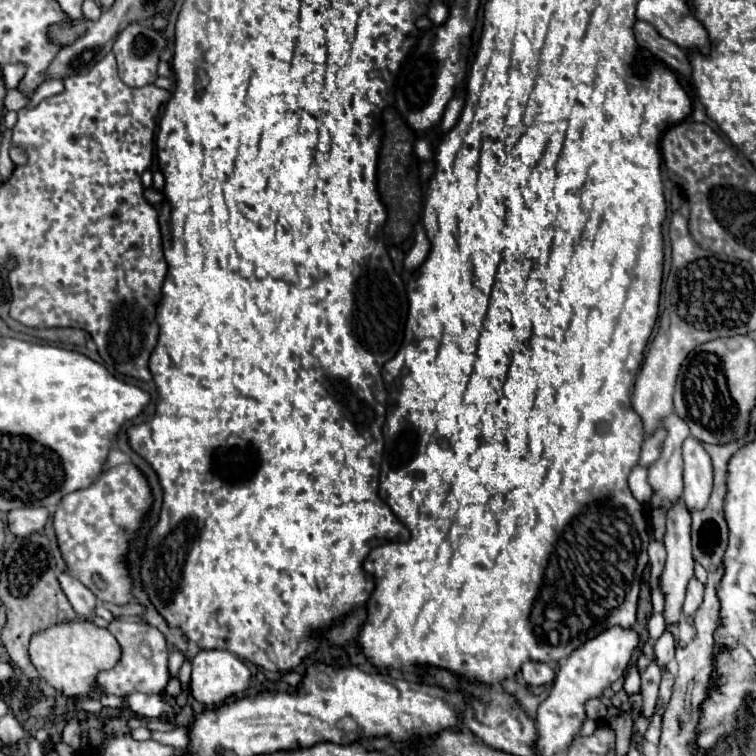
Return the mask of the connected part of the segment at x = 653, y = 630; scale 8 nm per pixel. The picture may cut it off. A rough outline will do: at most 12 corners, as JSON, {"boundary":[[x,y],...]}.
{"boundary":[[664,612],[652,614],[648,622],[650,640],[666,630],[666,616]]}

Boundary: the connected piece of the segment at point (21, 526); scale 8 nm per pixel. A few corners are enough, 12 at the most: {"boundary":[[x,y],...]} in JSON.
{"boundary":[[46,508],[8,512],[8,530],[16,536],[40,532]]}

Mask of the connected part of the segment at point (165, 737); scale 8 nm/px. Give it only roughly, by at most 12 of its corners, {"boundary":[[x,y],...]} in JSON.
{"boundary":[[152,730],[152,738],[176,752],[188,746],[188,730]]}

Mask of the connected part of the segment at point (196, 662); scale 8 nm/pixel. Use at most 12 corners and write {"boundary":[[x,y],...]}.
{"boundary":[[226,650],[192,660],[192,696],[218,706],[246,690],[250,670]]}

